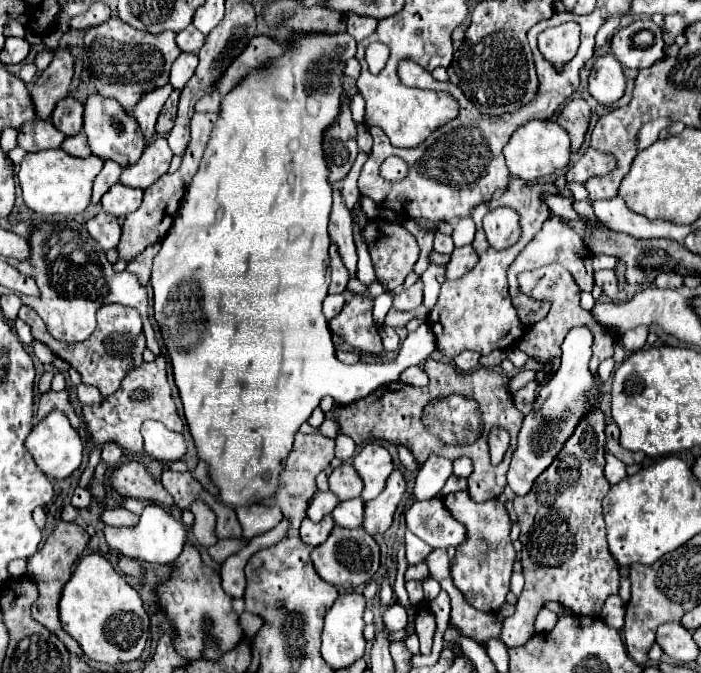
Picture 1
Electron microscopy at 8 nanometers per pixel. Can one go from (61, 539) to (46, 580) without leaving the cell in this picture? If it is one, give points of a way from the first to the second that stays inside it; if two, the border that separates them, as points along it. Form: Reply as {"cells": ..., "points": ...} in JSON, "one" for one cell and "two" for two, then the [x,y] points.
{"cells":"one","points":[[49,557]]}

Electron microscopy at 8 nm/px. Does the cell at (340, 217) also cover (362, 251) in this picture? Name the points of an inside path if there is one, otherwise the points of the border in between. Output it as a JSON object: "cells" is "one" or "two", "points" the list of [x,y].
{"cells":"two","points":[[353,212],[352,228],[354,232],[354,241],[356,244],[356,250],[358,254],[356,278]]}

